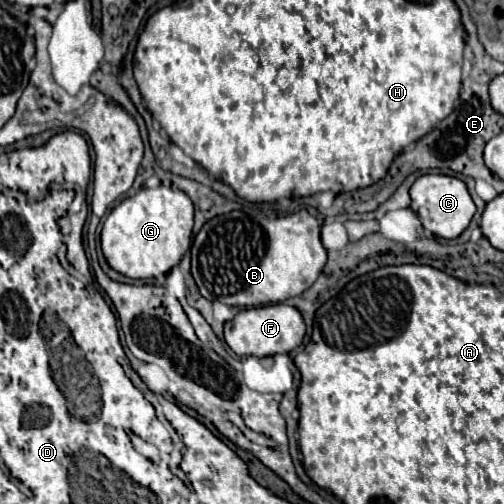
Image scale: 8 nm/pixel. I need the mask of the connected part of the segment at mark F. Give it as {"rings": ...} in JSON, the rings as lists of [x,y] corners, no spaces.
{"rings":[[[269,304],[269,306],[259,306],[259,308],[245,308],[245,310],[239,310],[233,320],[225,322],[225,342],[237,356],[263,358],[263,356],[275,356],[275,354],[289,354],[303,342],[303,336],[305,336],[303,316],[297,308],[289,304]]]}

